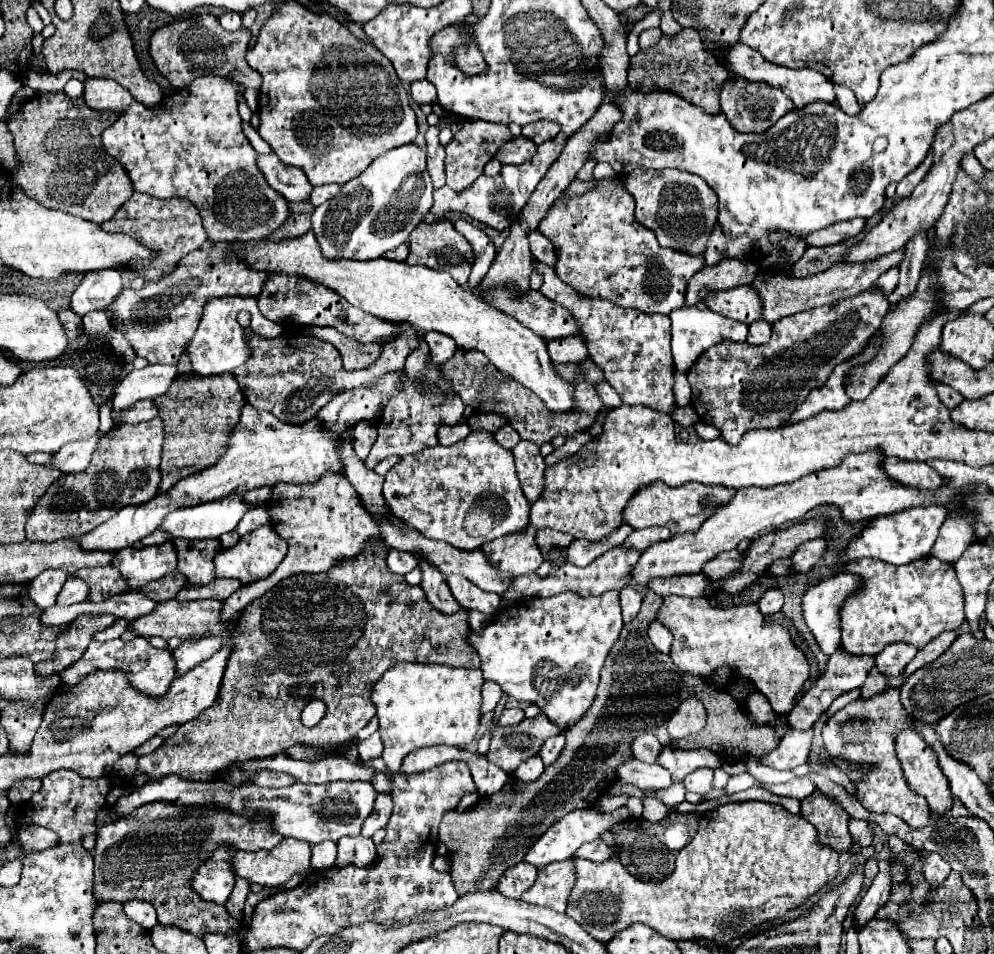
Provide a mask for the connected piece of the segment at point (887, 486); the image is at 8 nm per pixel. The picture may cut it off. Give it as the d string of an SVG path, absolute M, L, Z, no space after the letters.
M849 454L841 466L835 466L833 470L819 470L817 474L809 474L805 478L799 478L797 482L771 486L771 488L741 488L737 490L735 498L721 506L713 516L709 516L703 526L693 534L675 534L665 542L657 542L643 550L641 558L637 560L635 568L631 570L629 580L633 586L647 586L655 578L671 578L681 574L697 574L703 570L703 566L719 556L721 552L729 552L737 548L737 544L745 538L757 538L761 532L779 528L791 520L801 520L805 514L819 506L819 504L835 504L843 510L845 520L857 522L863 518L873 516L887 516L905 508L929 504L929 502L941 502L949 504L951 510L955 510L959 504L955 504L955 490L949 486L937 488L937 490L913 490L905 488L891 478L885 478L885 472L881 470L881 454Z

